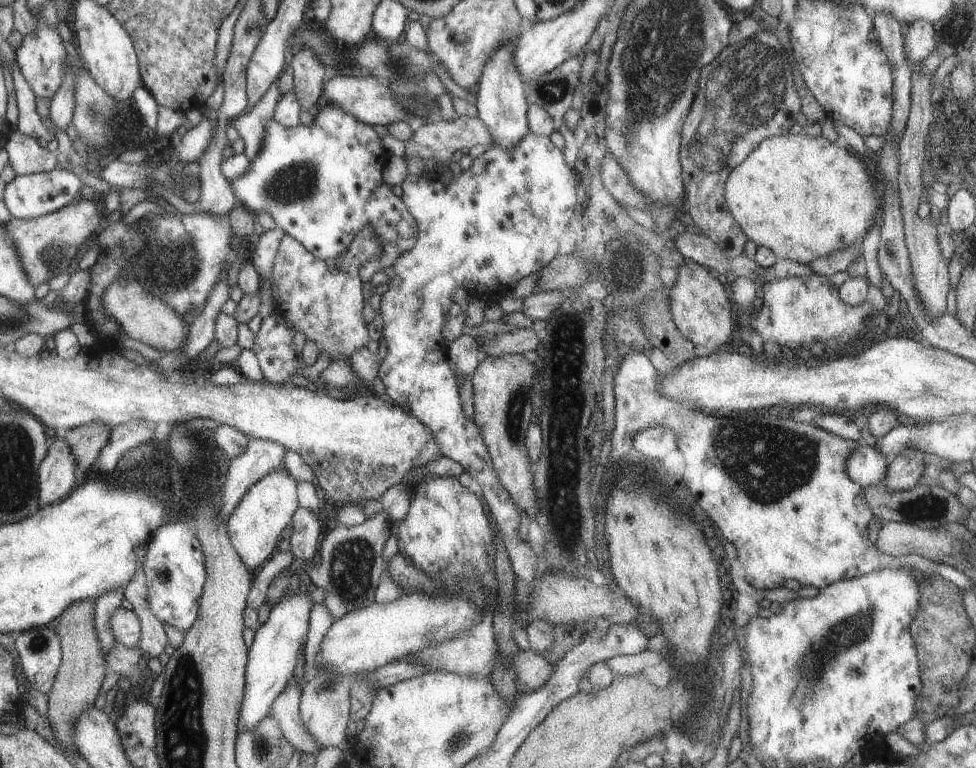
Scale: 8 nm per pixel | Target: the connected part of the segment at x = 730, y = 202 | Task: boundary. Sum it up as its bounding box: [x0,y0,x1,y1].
[724,132,877,265]

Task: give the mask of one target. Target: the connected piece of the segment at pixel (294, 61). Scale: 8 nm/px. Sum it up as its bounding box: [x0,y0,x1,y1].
[288,49,325,111]

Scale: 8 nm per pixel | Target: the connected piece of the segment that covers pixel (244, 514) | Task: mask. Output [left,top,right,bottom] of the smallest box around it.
[226,464,297,570]

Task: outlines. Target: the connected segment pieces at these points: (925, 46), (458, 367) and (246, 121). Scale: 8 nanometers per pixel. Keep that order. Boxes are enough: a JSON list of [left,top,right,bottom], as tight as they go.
[[903,20,935,63],[446,335,481,382],[232,81,280,161]]

